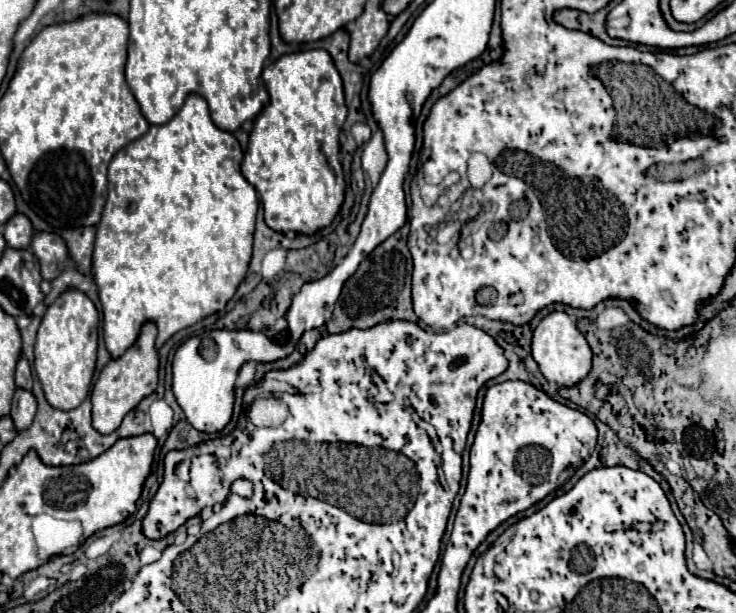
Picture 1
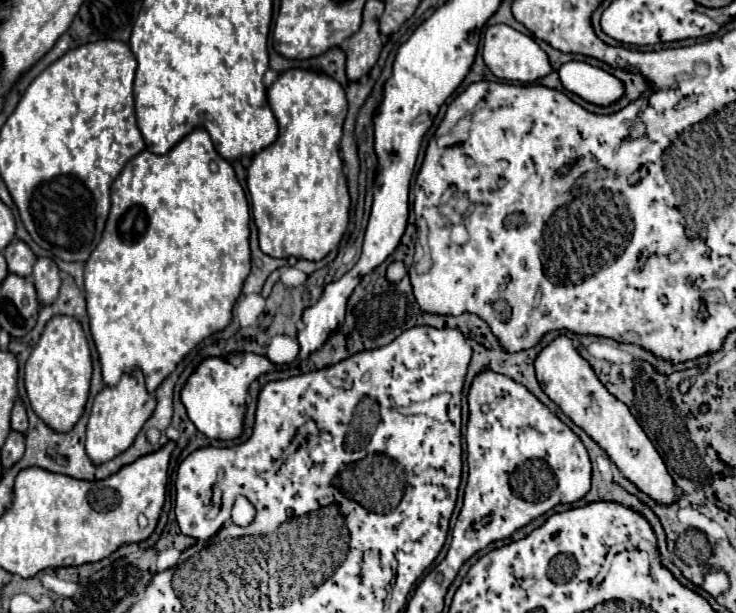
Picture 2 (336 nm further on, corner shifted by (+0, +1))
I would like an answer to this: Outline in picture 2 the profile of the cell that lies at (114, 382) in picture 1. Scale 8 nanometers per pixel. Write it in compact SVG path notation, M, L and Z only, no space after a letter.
M140 369L124 373L122 379L112 387L104 387L94 399L86 427L86 453L92 459L92 463L100 465L104 461L110 461L118 453L126 451L136 439L142 425L146 423L146 419L152 415L154 407L156 407L156 397L148 393Z

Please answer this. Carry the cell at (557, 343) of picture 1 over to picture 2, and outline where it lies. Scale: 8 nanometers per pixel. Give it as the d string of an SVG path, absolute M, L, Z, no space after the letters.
M566 335L556 337L540 351L540 357L536 357L534 361L534 369L544 393L564 411L564 415L568 415L578 427L582 427L608 453L608 457L616 463L624 477L628 477L640 491L654 497L658 503L670 505L680 497L662 457L658 455L656 447L646 437L638 421L632 417L624 403L608 393L608 389L596 377L594 369L576 351L574 343Z

